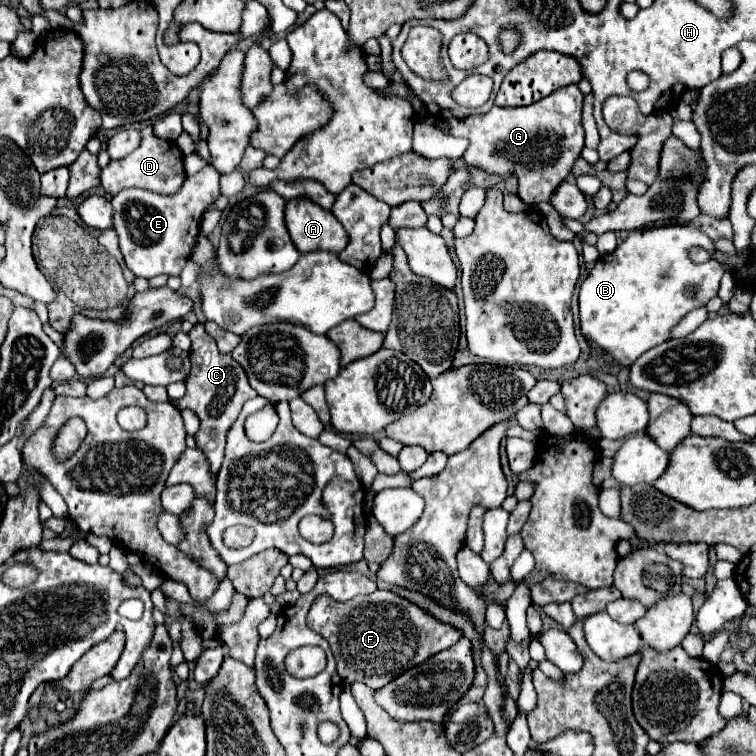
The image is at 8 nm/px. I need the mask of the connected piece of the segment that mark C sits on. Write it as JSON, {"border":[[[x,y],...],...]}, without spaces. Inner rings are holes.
{"border":[[[196,324],[190,330],[188,336],[192,340],[192,348],[190,348],[192,368],[190,368],[190,374],[186,378],[186,394],[184,394],[184,398],[180,398],[172,404],[178,406],[178,410],[190,408],[198,414],[200,430],[194,436],[196,446],[206,452],[212,472],[218,474],[220,464],[222,464],[222,456],[224,456],[228,428],[238,418],[238,414],[242,410],[242,404],[250,398],[256,398],[258,394],[248,384],[248,376],[244,374],[244,368],[232,358],[232,354],[220,354],[218,352],[216,340],[204,330],[204,324]]]}

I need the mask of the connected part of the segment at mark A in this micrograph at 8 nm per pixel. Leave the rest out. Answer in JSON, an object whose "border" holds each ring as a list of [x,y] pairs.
{"border":[[[294,198],[286,202],[286,226],[298,252],[342,252],[348,244],[348,236],[342,224],[330,210],[316,206],[310,198]]]}

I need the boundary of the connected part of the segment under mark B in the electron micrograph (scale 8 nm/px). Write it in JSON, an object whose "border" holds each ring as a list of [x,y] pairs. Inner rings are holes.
{"border":[[[692,222],[654,226],[654,228],[630,232],[628,238],[620,246],[616,246],[616,250],[612,254],[596,260],[588,278],[580,286],[580,298],[578,298],[578,302],[580,302],[580,326],[582,326],[582,334],[590,342],[594,342],[606,350],[608,356],[600,358],[606,366],[612,366],[614,362],[620,366],[632,366],[638,356],[642,356],[650,348],[666,342],[670,338],[670,328],[688,310],[704,306],[710,298],[716,296],[724,268],[714,258],[710,258],[702,266],[692,264],[688,258],[688,248],[692,248],[692,246],[702,246],[708,252],[716,250],[714,242]],[[690,286],[694,288],[694,296],[686,294],[686,290]]]}

